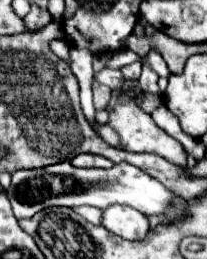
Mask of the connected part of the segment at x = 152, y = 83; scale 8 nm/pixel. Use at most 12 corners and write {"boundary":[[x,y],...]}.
{"boundary":[[147,63],[138,79],[143,92],[163,97],[158,86],[159,76]]}

